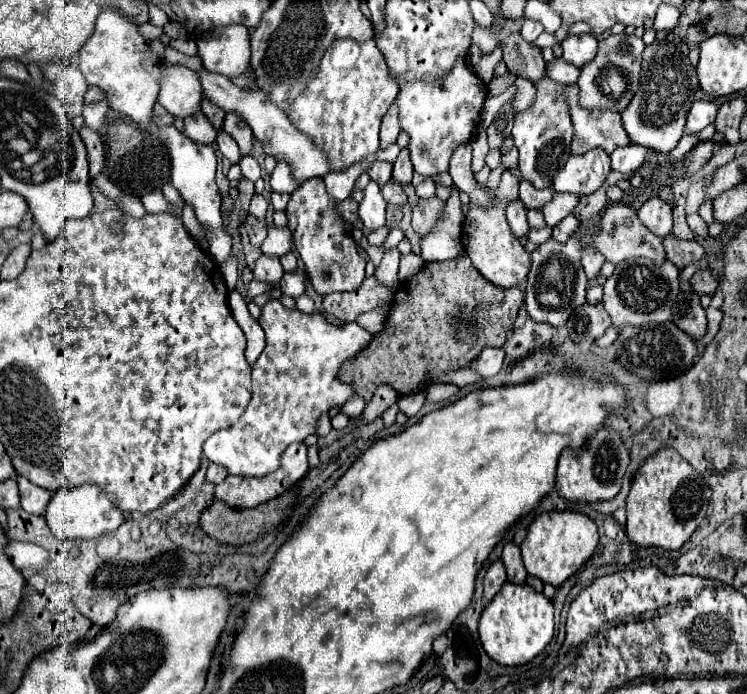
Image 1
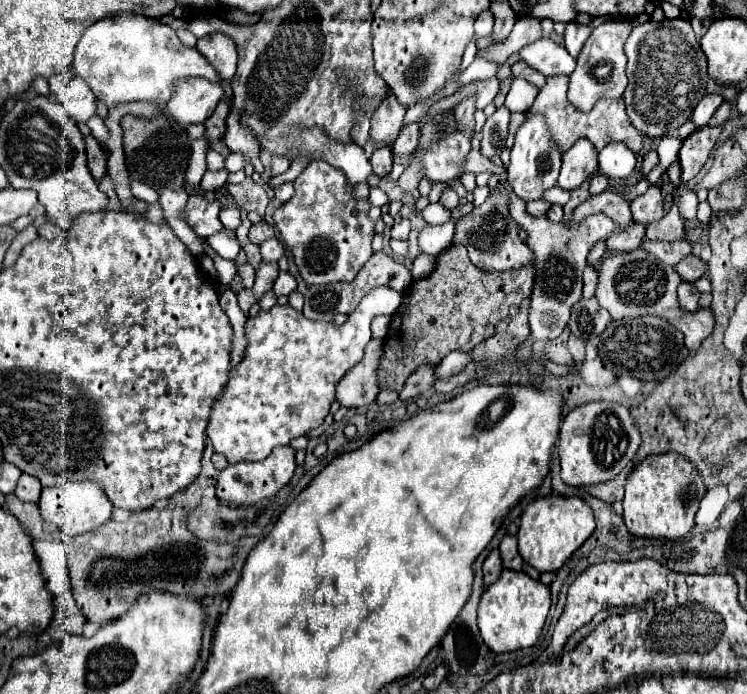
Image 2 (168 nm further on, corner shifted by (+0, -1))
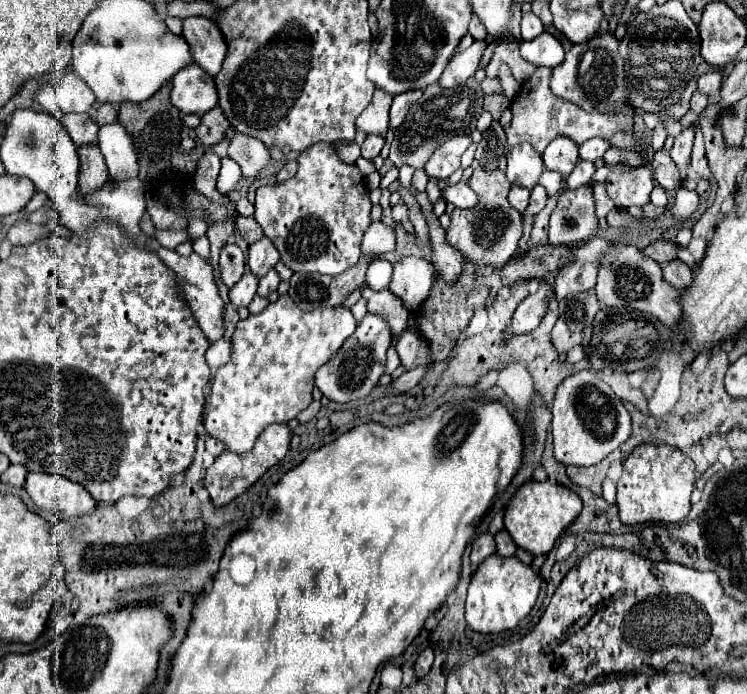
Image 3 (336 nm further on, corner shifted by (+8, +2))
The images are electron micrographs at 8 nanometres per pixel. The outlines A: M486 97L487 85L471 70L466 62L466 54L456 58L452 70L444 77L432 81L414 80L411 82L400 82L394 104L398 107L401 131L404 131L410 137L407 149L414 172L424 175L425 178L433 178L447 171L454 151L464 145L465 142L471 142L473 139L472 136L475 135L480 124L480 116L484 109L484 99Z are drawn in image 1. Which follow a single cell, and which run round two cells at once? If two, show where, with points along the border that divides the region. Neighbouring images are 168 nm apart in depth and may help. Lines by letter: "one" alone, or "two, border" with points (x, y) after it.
A: one

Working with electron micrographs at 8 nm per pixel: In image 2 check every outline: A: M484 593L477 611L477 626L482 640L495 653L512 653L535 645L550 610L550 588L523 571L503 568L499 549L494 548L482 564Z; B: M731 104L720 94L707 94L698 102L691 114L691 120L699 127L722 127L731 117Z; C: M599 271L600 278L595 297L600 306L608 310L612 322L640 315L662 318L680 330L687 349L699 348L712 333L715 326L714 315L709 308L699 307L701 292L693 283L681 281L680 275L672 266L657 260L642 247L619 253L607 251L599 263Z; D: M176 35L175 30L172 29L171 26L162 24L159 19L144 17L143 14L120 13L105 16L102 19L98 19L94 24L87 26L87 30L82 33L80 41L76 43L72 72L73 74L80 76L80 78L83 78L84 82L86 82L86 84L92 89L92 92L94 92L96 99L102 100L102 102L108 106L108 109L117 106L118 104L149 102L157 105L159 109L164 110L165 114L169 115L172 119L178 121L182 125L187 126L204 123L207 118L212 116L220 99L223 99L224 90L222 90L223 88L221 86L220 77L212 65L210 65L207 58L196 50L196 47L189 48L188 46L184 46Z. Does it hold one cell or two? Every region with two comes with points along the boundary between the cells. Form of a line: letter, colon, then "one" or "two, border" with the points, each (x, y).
A: two, border (503, 568), (499, 572), (497, 580), (485, 587)
B: two, border (725, 102), (711, 115), (707, 125)
C: two, border (680, 280), (676, 287), (677, 303), (685, 311), (699, 308)
D: two, border (220, 83), (200, 76), (181, 79), (174, 86), (164, 109)

